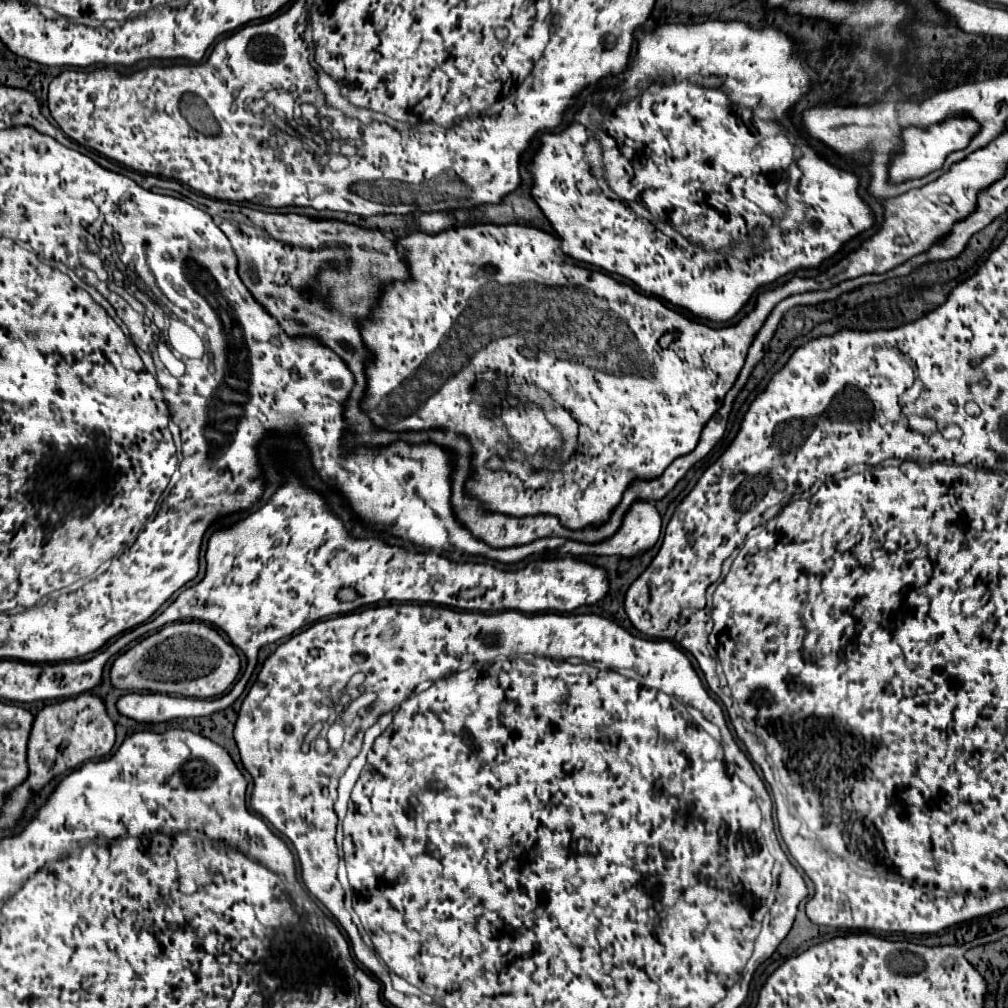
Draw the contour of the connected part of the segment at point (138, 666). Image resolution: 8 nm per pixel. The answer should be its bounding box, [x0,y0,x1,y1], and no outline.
[111,622,239,698]

